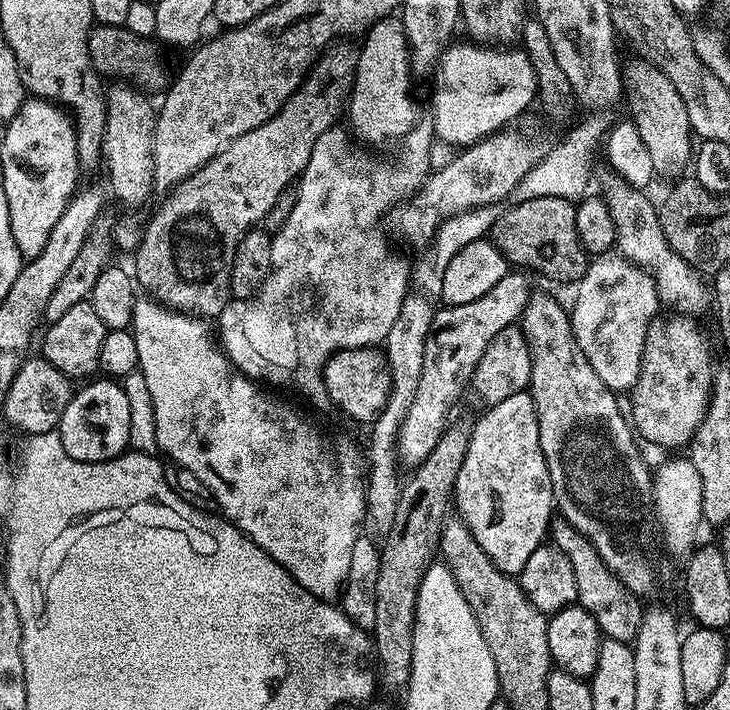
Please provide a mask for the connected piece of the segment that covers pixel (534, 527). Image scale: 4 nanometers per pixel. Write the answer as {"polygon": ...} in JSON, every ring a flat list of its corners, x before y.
{"polygon":[[527,391,510,394,485,412,470,428,472,437,462,470,458,470,454,506,490,562,516,578,530,554,545,543,548,523,554,517,550,470,542,454,536,407]]}

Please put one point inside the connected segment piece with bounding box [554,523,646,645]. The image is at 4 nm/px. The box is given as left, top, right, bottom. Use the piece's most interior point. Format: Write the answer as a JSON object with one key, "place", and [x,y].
{"place":[617,611]}

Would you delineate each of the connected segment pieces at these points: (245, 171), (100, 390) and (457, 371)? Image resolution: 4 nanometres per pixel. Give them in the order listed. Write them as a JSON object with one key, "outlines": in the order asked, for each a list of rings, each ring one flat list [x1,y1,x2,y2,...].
{"outlines":[[[340,38,337,39,335,42,329,44,328,47,325,48,324,51,316,57,316,63,312,65,305,80,300,83,300,88,296,91,296,93,294,93,294,95,291,96,291,98,288,99,288,101,285,102,285,104,281,106,280,112,278,114,274,114,274,118,270,118,266,122,262,122,262,126,258,126,254,130,250,130,246,134,242,134,242,138,238,138,236,141,234,141,234,143,231,144,231,146,229,146,229,148,225,152,223,152,222,154,218,154,210,162,206,162,206,166,202,166,201,168,199,168,196,173,192,177,190,177,190,179,183,180,183,182,180,183,177,188,173,188,171,192,167,193,167,195,163,197,164,205,162,205,161,208,157,210,156,214,152,218,152,221,150,221,149,224,146,224,146,227,144,228,144,237,140,239,140,241,135,245,136,272,134,268,134,280,141,289,153,288,153,290,156,291,156,293,154,293,155,299,159,301,159,303,163,304,165,308,170,308,173,312,183,312,185,316,195,316,197,318,209,318,208,316,212,316,212,318,216,318,219,317,220,311,223,310,223,308,225,308,225,306,228,305,228,303,230,303,230,301,233,299,232,287,230,286,230,278,232,277,232,271,234,270,234,258,236,257,236,251,238,250,238,246,242,242,244,236,247,236,249,232,253,231,253,229,255,229,257,225,263,222,266,218,266,214,270,214,270,206,274,206,274,202,278,202,278,194,282,194,282,190,286,190,288,187,295,185,297,181,299,181,300,176,306,170,306,162,310,162,310,154,314,150,314,146,318,142,318,138,328,136,330,132,330,130,328,130,328,127,330,127,331,124,339,118,339,116,341,119,342,113,345,111,348,97,352,95,352,83,356,81,356,71,358,70,358,62,360,61,360,48,357,47,357,45,352,45,352,42,353,41,351,39]],[[96,378,73,395,60,419,58,429,66,454,78,462,106,462,129,451,129,399,115,379]],[[510,270,502,282,498,282,498,286,493,286,487,294,482,294,482,298,474,298,474,302,450,304,434,312,425,338,418,392,397,436,396,445,401,461,425,460,430,450,438,446,438,438,442,438,444,429,449,427,448,415,452,412,452,406,463,394,464,388,466,392,469,387,478,358,486,354,486,346,490,346,490,342,494,342,502,330,513,327,523,316,528,300,534,293,534,286,528,279,527,271]]]}

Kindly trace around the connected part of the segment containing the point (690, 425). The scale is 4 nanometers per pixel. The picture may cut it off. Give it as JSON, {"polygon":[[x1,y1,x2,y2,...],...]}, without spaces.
{"polygon":[[684,320,678,322,665,328,650,328,642,354,640,376,636,387,630,392,630,423,635,435,645,445,657,444,660,448,689,445,708,405,710,367,704,342,699,332,688,325,691,323]]}

